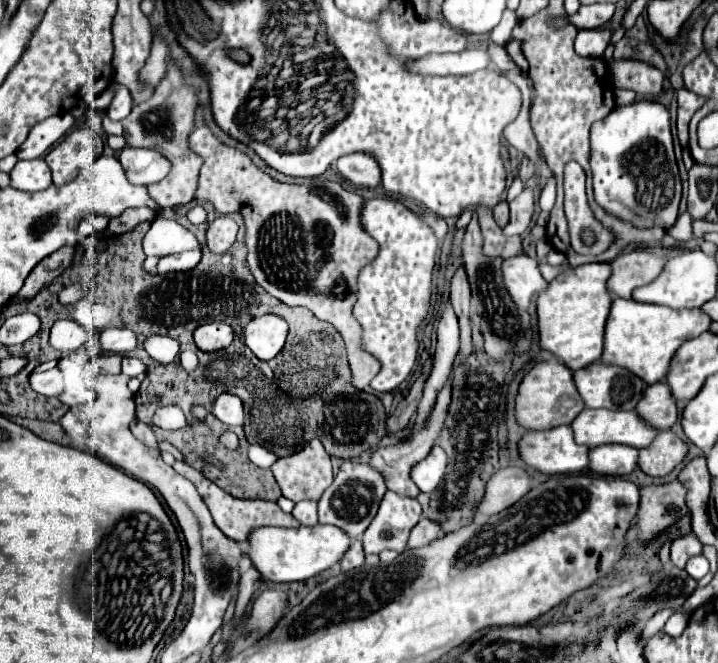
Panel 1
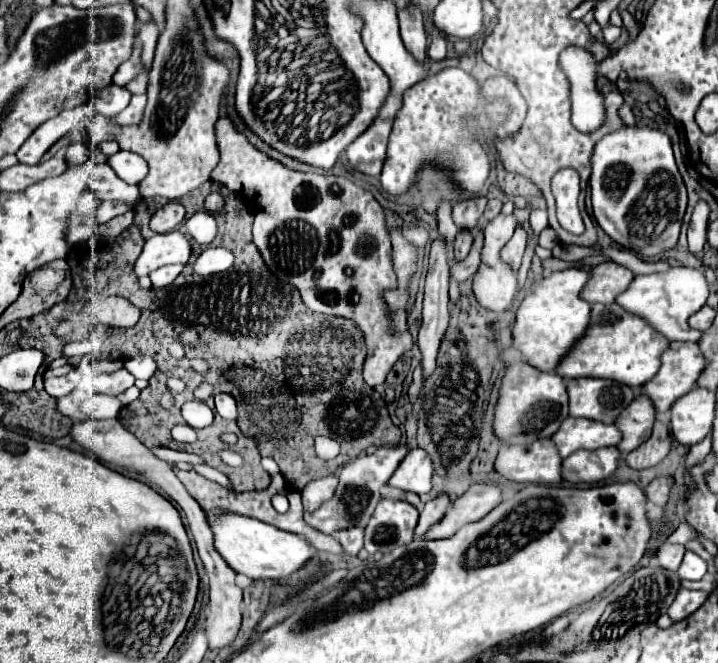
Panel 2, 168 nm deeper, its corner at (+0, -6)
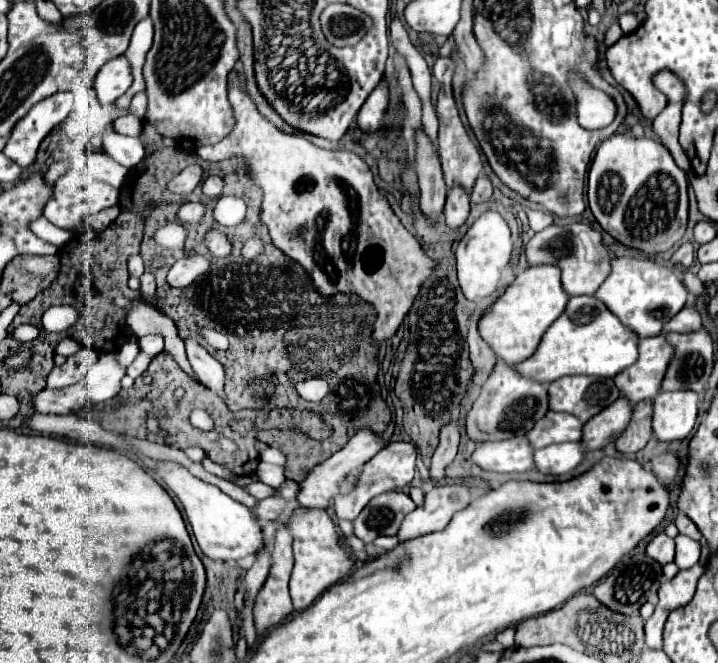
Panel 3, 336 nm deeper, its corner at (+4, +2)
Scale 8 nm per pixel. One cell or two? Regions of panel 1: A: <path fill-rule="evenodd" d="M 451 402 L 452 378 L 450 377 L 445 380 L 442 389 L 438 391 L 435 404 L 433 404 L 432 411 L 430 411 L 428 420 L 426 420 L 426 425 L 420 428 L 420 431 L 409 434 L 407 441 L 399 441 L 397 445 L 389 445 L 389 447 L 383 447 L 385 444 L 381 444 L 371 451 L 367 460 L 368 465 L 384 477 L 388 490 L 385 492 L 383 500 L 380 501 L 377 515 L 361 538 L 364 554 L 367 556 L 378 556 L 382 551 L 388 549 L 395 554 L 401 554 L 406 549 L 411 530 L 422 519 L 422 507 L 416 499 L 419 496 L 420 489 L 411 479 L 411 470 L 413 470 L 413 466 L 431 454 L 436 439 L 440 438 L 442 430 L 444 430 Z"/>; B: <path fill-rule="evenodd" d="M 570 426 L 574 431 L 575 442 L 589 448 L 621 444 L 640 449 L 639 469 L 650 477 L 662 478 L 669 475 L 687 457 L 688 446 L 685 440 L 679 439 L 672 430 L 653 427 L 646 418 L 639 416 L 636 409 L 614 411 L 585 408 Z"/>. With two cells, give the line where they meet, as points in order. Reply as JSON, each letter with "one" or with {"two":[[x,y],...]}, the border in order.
{"A":{"two":[[388,490],[402,494],[415,498]]},"B":{"two":[[660,430],[651,444],[640,450]]}}

